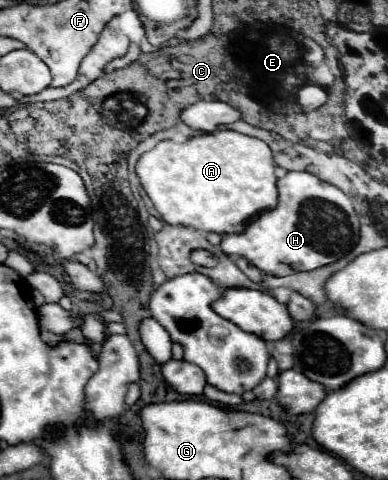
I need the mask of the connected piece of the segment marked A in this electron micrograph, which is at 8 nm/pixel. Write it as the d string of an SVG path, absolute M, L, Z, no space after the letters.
M228 128L192 136L186 142L162 140L144 152L136 176L164 222L190 226L200 232L236 234L246 224L276 206L276 174L272 150L266 142Z

